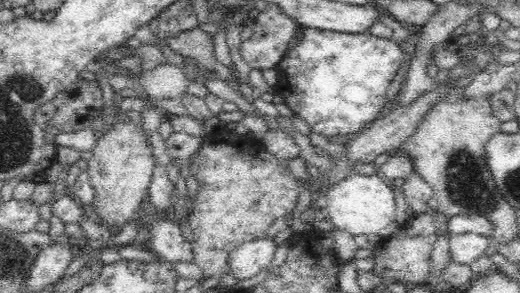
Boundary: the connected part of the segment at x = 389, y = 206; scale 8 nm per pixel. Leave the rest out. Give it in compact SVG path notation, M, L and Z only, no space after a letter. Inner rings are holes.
M379 173L371 177L355 174L333 186L327 193L326 212L335 227L348 231L356 238L360 235L378 235L384 227L396 225L394 192L383 180Z

